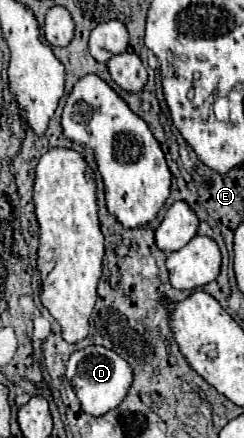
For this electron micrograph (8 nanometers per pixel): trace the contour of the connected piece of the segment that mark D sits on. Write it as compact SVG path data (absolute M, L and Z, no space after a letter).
M86 346L84 350L76 350L70 360L66 362L66 380L70 382L72 390L76 392L76 398L80 402L80 408L90 416L104 416L108 410L116 408L130 384L132 384L132 368L126 360L122 360L116 352L104 348L104 346Z

